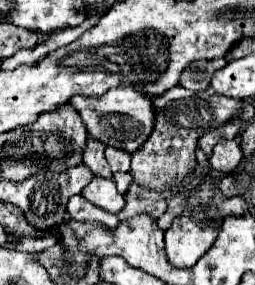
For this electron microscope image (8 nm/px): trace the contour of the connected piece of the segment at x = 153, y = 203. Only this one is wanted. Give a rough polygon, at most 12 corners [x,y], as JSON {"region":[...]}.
{"region":[[130,186],[126,206],[118,214],[128,220],[138,214],[160,218],[166,202],[148,188]]}

